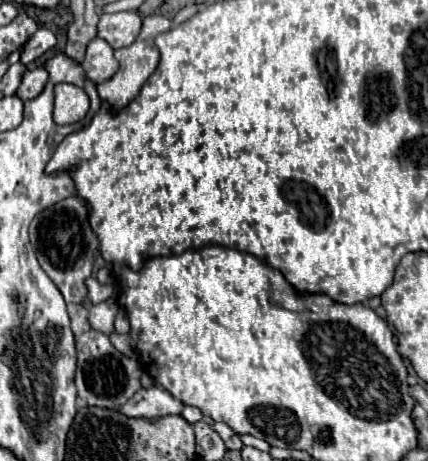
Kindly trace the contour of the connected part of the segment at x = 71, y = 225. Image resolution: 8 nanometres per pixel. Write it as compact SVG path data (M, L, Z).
M74 194L36 214L36 218L30 224L30 242L36 250L36 258L42 270L58 286L64 300L74 304L84 304L84 300L88 298L88 288L84 280L92 274L94 254L100 246L98 236L90 228L88 212L90 212L88 204Z

